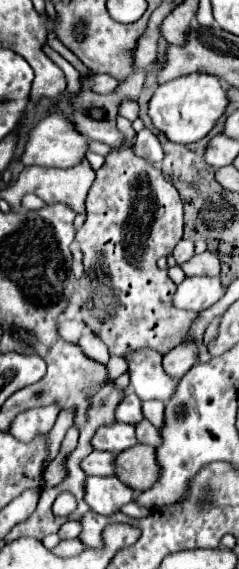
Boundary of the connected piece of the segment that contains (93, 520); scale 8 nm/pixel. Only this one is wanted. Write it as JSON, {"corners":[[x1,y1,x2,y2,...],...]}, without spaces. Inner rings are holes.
{"corners":[[86,512,80,518,82,524,82,532,78,536,78,540,86,546,86,548,102,548,102,530,104,530,104,522,134,522,132,518,124,516,122,512,116,512,112,516,100,516,96,512]]}

